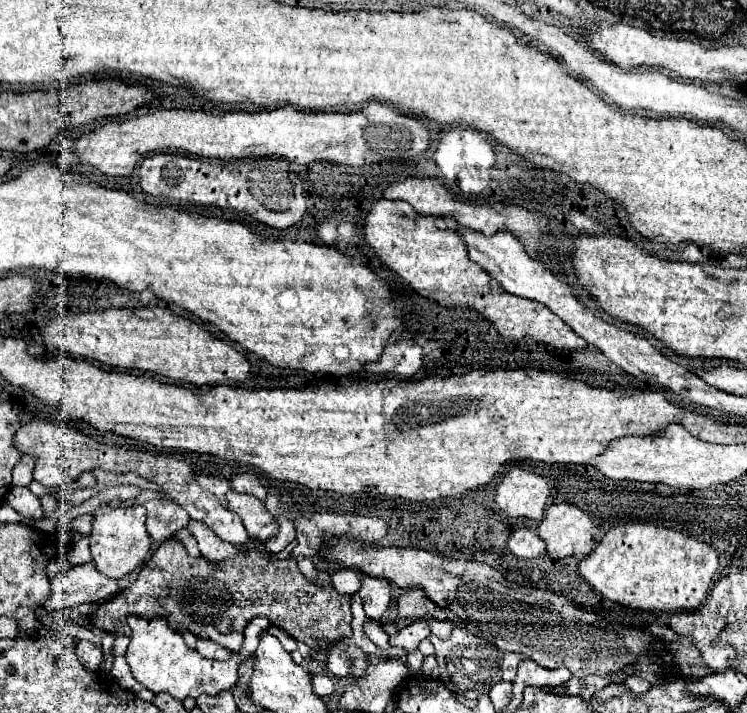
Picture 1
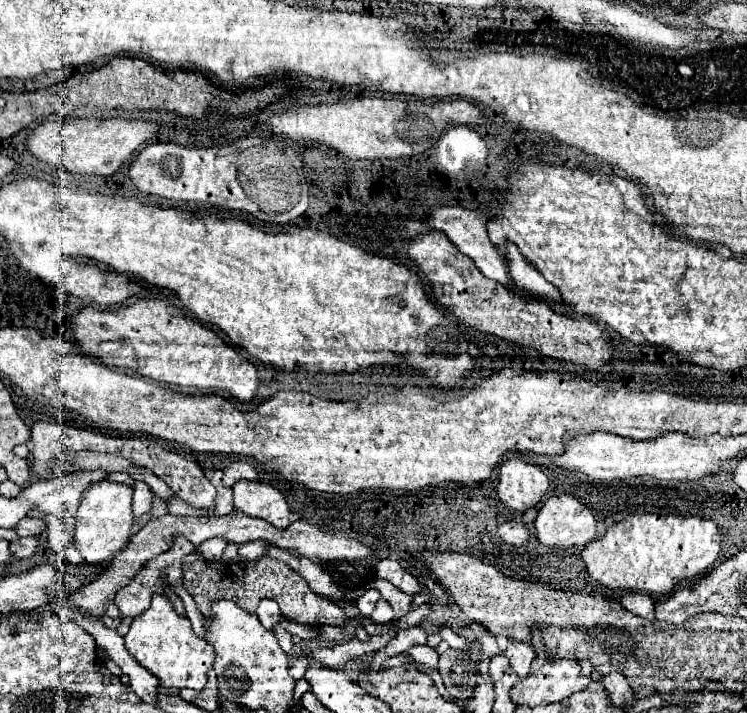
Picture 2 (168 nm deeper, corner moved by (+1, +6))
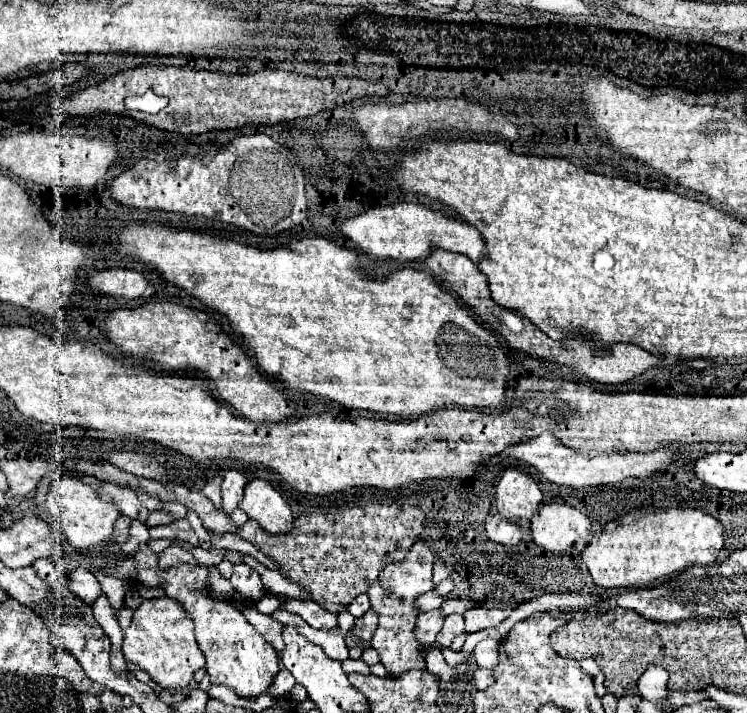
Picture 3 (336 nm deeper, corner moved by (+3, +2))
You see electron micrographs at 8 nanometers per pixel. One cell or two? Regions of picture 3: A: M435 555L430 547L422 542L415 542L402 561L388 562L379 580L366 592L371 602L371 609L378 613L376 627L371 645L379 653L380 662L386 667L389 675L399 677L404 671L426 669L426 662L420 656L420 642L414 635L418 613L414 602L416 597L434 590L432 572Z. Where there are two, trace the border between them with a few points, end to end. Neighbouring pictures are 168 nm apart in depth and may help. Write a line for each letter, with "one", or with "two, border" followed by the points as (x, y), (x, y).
A: one

